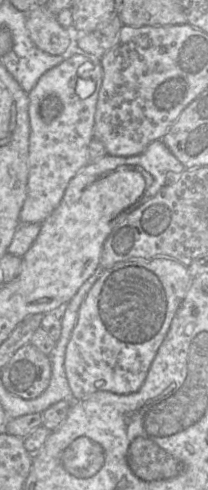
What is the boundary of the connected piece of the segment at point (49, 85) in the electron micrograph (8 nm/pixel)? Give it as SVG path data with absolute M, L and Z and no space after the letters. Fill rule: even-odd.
M75 54L44 73L29 96L29 154L27 197L20 212L21 223L40 223L46 220L60 204L71 181L88 163L89 144L93 140L95 113L103 80L100 59L92 55ZM80 66L85 66L87 74L78 76Z

